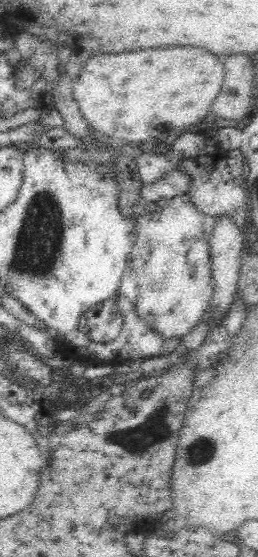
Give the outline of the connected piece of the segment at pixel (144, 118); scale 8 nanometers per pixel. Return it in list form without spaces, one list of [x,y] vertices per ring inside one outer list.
[[[167,47],[135,53],[117,53],[111,57],[91,57],[72,85],[72,96],[79,112],[95,135],[105,135],[120,143],[145,143],[159,140],[167,143],[185,128],[207,115],[213,100],[222,89],[223,65],[217,57],[199,47]]]

